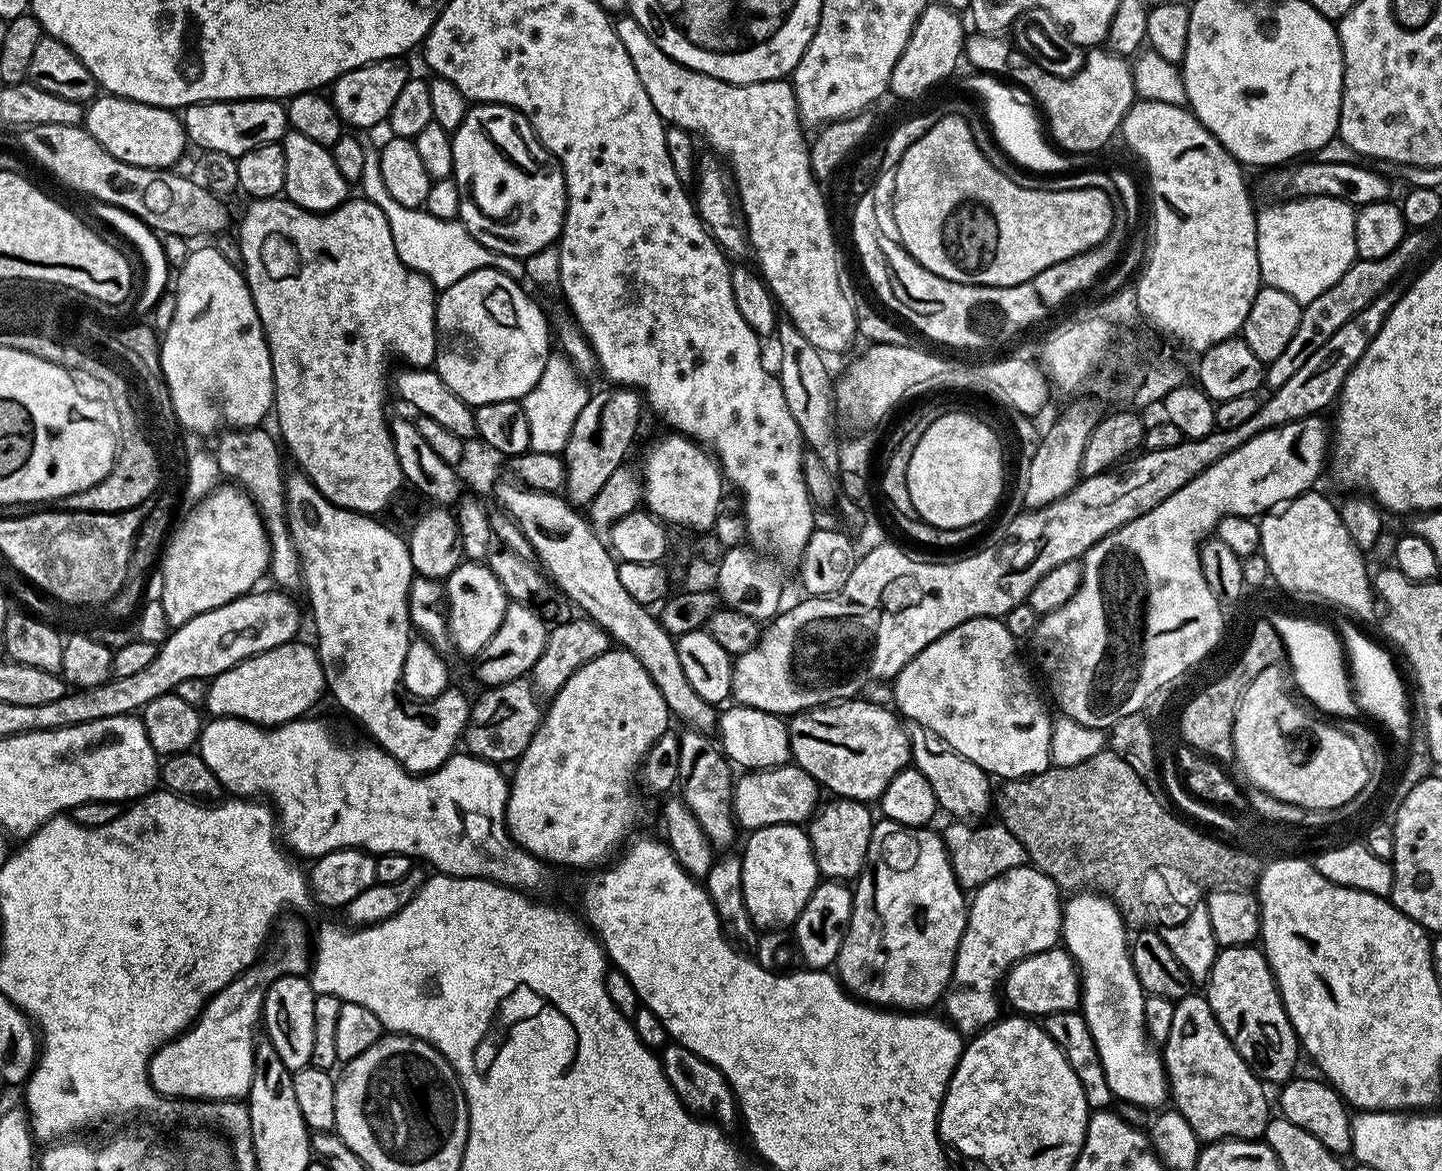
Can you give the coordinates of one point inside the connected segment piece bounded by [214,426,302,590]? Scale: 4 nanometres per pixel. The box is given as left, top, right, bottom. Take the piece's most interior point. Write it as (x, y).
(249, 458)

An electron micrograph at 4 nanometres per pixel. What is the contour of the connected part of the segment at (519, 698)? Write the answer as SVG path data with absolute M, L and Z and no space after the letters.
M528 678L488 686L483 691L477 700L471 701L462 744L463 747L468 747L465 748L467 755L477 756L479 760L491 760L497 766L504 766L507 760L519 760L526 746L530 746L530 738L534 738L542 719L542 704L532 688L531 679Z

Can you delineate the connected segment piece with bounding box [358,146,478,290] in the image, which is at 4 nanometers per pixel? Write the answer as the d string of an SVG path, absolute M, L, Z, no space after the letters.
M365 147L366 166L362 166L362 178L358 181L363 199L374 202L386 214L386 222L390 222L390 234L394 238L394 250L398 250L398 258L408 267L422 274L436 289L443 290L454 286L454 282L462 282L466 274L474 274L478 266L476 252L478 245L474 234L466 230L459 219L443 220L434 218L434 214L425 212L423 208L407 208L402 202L394 202L386 190L380 177L380 148Z

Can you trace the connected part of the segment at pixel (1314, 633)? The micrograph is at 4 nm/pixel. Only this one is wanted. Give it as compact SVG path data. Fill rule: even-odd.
M1273 615L1270 621L1284 643L1286 664L1291 679L1292 676L1296 679L1295 691L1300 691L1313 709L1321 708L1325 717L1352 716L1358 712L1358 701L1341 637L1337 633L1335 636L1326 625L1316 620L1303 620L1300 616Z

